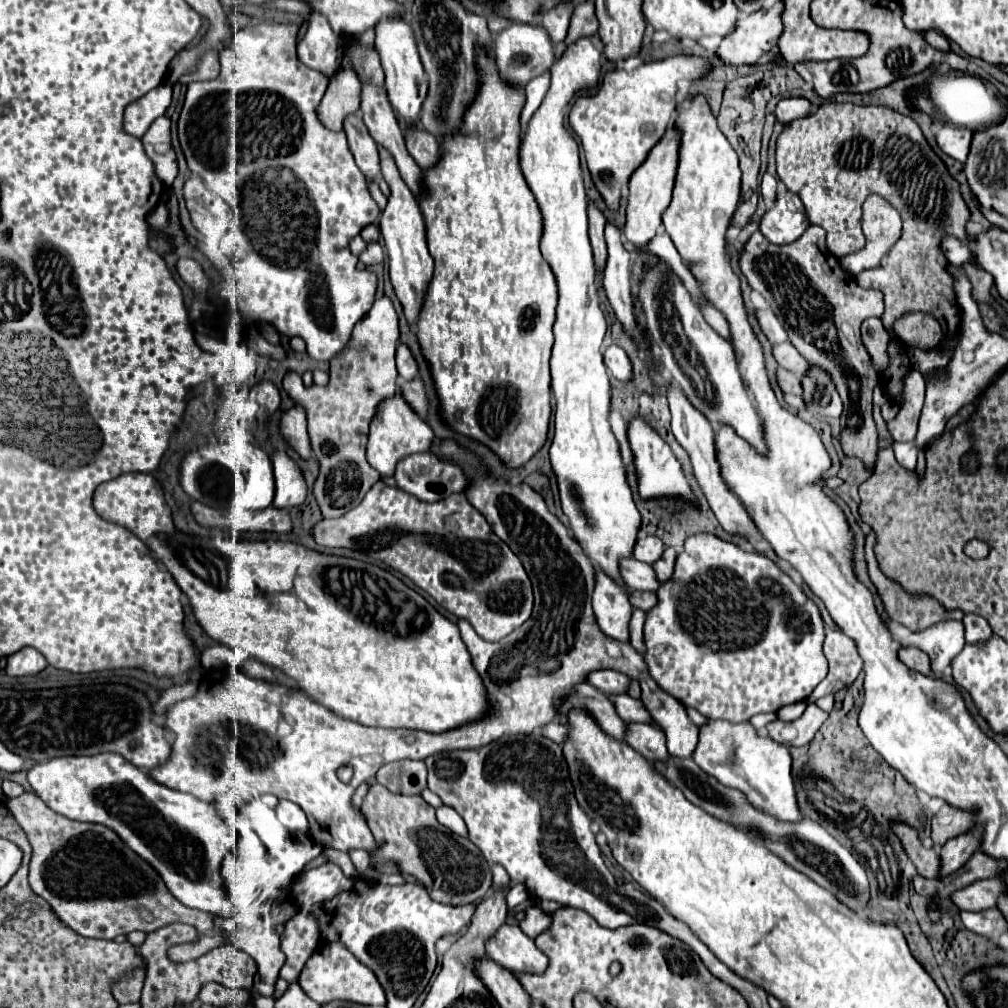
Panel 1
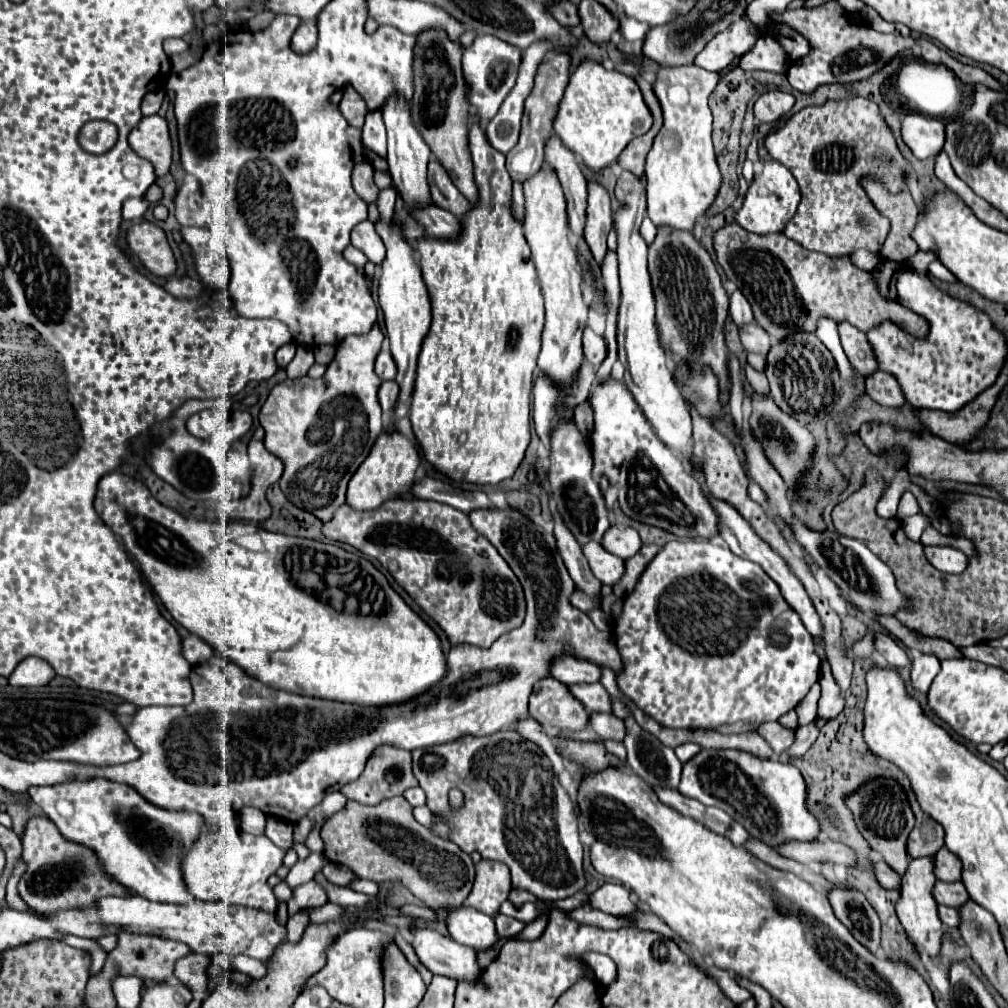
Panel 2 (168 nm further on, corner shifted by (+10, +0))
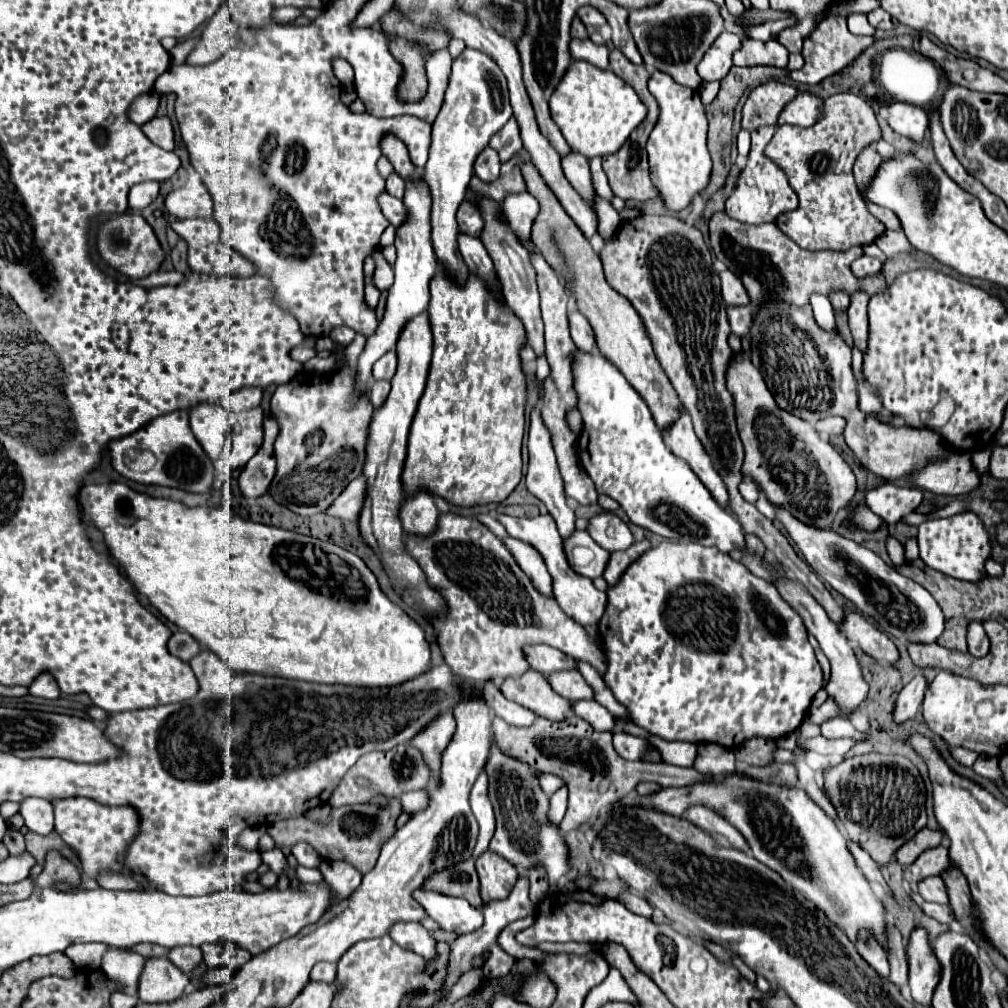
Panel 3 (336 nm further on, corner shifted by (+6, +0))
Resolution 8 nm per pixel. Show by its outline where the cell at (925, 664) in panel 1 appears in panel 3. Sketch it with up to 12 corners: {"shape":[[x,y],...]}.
{"shape":[[847,612],[841,630],[875,660],[899,660],[891,638],[859,612]]}

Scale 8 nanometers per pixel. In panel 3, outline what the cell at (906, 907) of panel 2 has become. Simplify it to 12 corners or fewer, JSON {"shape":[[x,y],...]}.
{"shape":[[925,928],[907,944],[909,988],[915,1002],[929,1006],[941,976]]}

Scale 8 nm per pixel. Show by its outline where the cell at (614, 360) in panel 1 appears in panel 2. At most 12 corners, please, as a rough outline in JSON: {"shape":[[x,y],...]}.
{"shape":[[589,326],[583,330],[583,354],[593,366],[607,356],[605,340]]}

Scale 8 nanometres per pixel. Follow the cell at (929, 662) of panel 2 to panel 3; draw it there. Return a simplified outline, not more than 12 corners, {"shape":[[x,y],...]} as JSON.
{"shape":[[917,674],[901,690],[895,720],[913,718],[929,680]]}

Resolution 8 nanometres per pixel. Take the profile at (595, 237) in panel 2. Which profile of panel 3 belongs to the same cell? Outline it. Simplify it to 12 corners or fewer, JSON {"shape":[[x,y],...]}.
{"shape":[[577,152],[561,160],[565,178],[595,208],[589,160]]}

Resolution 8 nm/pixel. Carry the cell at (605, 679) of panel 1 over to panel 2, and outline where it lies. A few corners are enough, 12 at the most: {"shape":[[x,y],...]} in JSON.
{"shape":[[559,654],[549,676],[563,684],[599,682],[597,664]]}

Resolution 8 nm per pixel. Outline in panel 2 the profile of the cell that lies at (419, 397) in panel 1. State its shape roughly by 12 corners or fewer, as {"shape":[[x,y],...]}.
{"shape":[[381,382],[377,398],[383,414],[393,410],[399,394],[397,382]]}

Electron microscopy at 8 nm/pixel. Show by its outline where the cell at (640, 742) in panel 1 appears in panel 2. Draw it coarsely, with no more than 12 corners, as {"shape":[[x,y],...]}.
{"shape":[[591,712],[589,724],[603,740],[621,742],[623,722],[613,714]]}

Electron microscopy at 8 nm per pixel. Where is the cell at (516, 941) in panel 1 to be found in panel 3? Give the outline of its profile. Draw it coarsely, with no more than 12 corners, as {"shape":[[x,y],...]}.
{"shape":[[415,890],[413,898],[445,932],[471,934],[483,912],[467,900]]}

